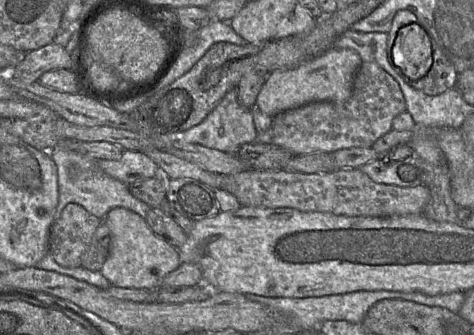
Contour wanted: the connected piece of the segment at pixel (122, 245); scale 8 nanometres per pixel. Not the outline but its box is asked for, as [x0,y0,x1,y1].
[100,208,181,289]

